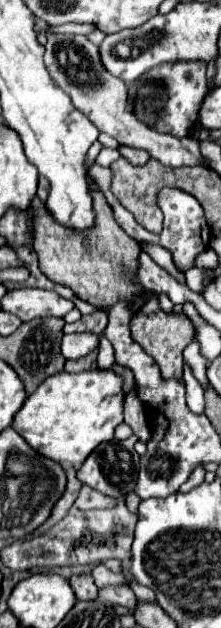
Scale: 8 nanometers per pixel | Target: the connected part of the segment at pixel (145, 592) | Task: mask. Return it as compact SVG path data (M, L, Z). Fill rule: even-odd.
M131 579L131 583L129 583L129 587L133 589L133 593L137 595L137 599L141 599L141 601L155 601L155 593L151 591L151 589L147 589L147 587L143 587L143 585L137 585L133 579Z

